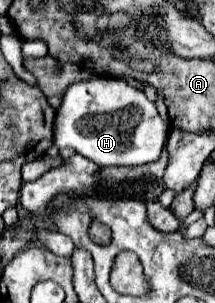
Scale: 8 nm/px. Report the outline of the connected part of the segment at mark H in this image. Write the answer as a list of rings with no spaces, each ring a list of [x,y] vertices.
[[[114,77],[78,81],[70,85],[62,97],[62,105],[56,111],[56,119],[54,119],[54,143],[60,149],[72,147],[76,153],[94,161],[98,167],[110,167],[110,165],[134,167],[134,165],[154,163],[160,159],[160,153],[166,147],[168,133],[170,133],[170,123],[168,119],[160,117],[156,105],[140,89]]]

